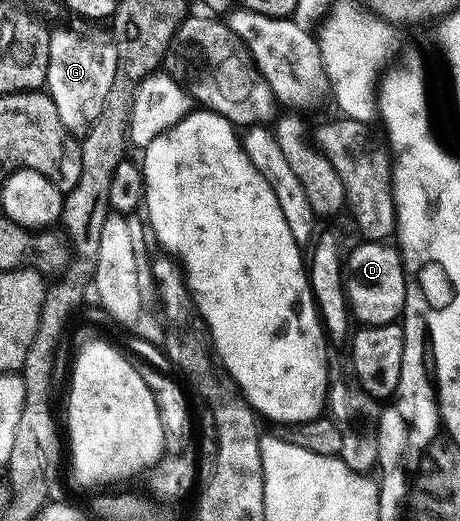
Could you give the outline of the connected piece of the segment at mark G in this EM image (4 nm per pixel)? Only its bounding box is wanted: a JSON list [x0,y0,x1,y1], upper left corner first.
[45,27,118,133]

